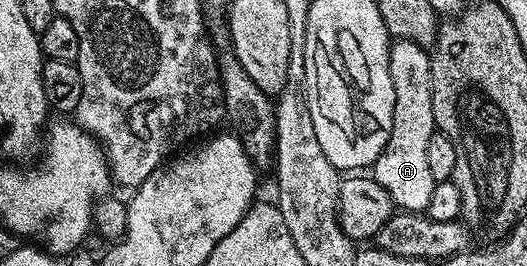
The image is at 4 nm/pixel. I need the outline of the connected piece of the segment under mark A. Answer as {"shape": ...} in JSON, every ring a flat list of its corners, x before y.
{"shape":[[392,41,390,47,390,79,394,91,394,119,390,139,370,167,374,178,390,195,397,210,424,213,434,192,436,180,430,175,427,148,430,135,438,132,434,119,434,91,432,90,432,58,425,46,413,41]]}

